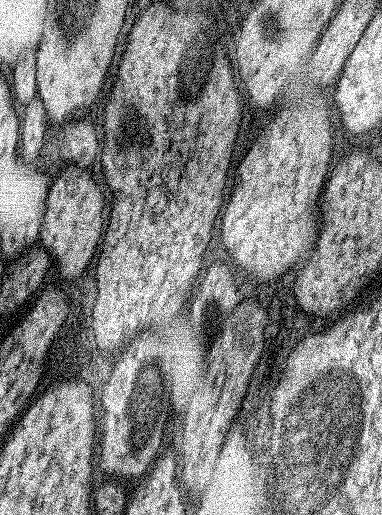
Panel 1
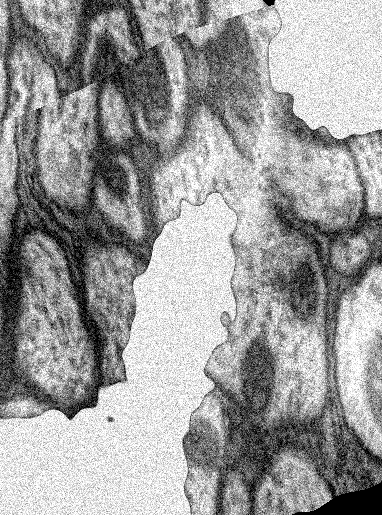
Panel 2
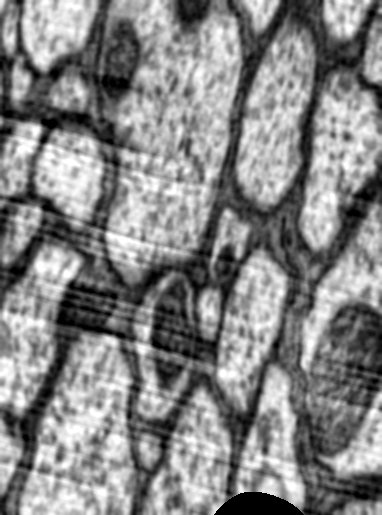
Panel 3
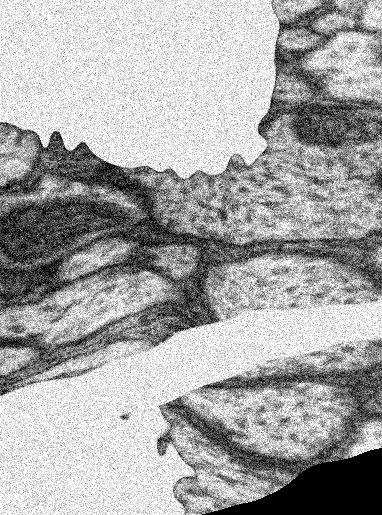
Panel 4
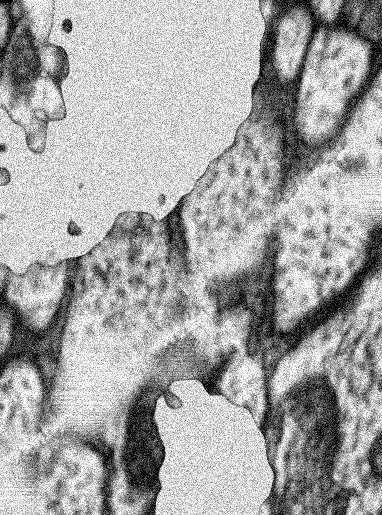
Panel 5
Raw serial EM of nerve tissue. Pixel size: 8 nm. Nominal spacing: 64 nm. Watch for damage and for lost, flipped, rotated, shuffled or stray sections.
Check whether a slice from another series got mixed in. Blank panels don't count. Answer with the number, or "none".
none

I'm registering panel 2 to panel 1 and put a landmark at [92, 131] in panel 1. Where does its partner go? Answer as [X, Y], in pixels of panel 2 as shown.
[335, 267]

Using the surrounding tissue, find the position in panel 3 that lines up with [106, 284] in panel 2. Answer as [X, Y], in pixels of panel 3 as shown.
[276, 179]

